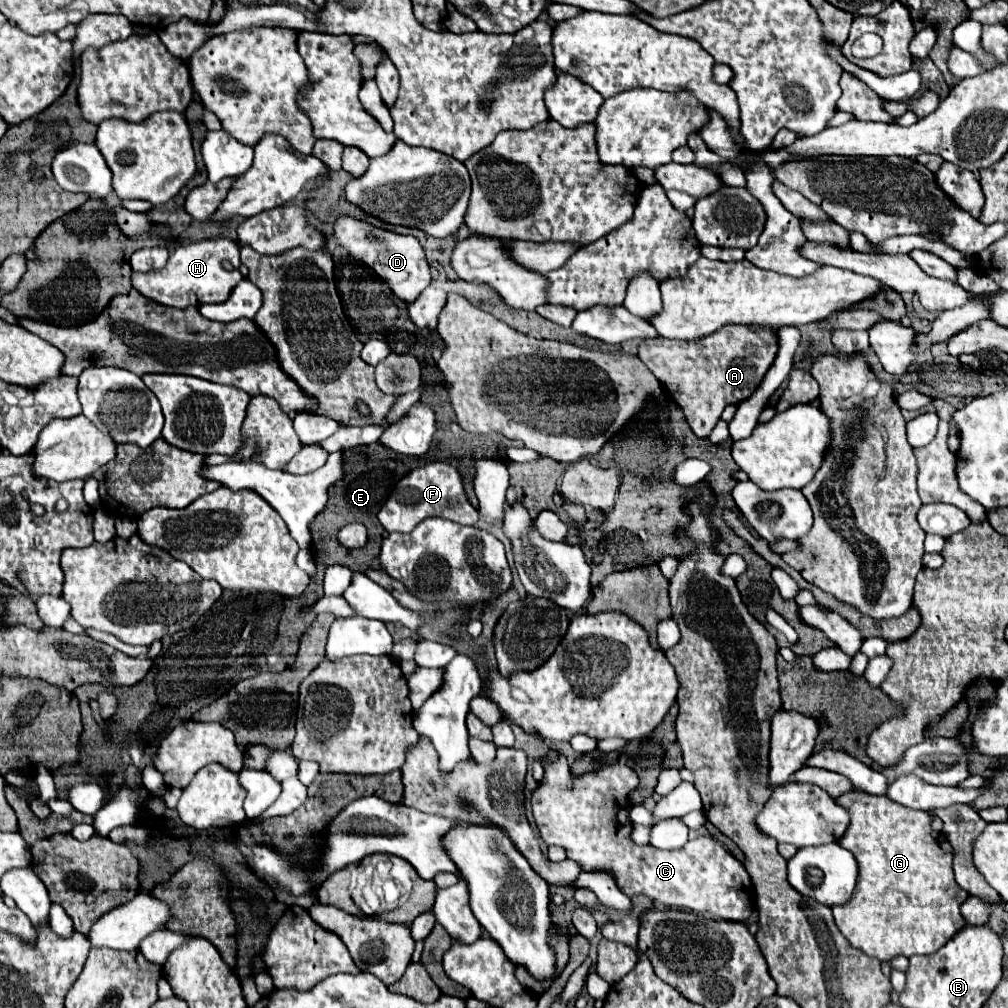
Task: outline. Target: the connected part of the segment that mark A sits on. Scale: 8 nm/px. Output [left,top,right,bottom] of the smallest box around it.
[639,325,769,437]

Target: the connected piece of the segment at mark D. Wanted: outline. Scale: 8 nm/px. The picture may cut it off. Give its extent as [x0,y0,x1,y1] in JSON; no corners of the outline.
[335,217,431,303]

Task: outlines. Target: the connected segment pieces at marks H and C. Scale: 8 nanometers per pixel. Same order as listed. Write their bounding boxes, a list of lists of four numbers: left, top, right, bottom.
[[131,237,243,309],[531,761,755,921]]

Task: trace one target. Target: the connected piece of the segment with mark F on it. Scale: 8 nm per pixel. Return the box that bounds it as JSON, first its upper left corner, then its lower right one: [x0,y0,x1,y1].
[379,463,477,533]

